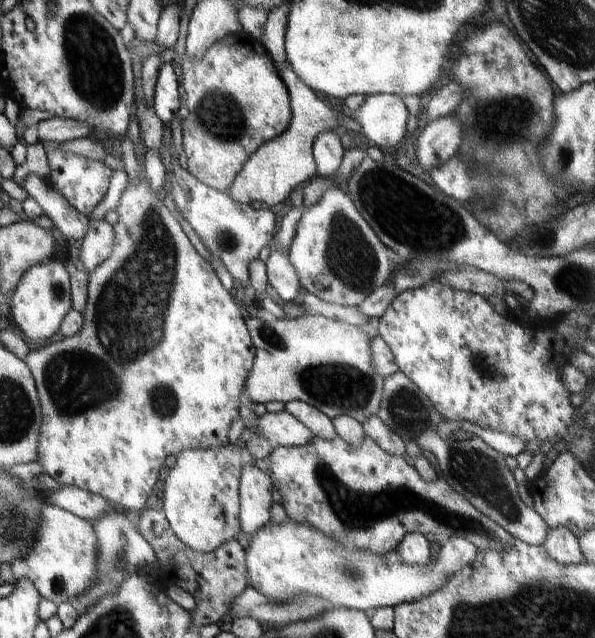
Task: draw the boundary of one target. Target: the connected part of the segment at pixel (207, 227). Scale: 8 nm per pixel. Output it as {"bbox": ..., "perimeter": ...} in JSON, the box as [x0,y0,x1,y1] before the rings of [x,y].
{"bbox":[162,159,277,287],"perimeter":[[[174,159],[173,165],[175,180],[166,182],[162,196],[171,195],[177,212],[189,223],[211,255],[217,256],[237,285],[251,287],[249,262],[259,259],[263,247],[270,246],[276,235],[277,224],[273,212],[270,208],[255,210],[251,205],[237,202],[227,191],[220,192],[199,182]]]}

